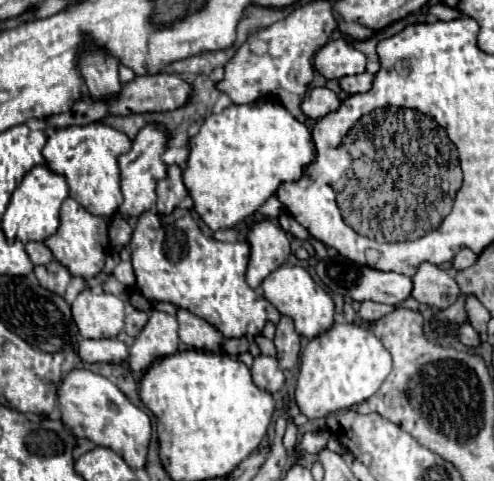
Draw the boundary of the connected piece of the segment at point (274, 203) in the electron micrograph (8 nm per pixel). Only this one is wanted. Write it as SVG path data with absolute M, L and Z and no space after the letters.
M272 195L258 211L264 215L264 217L270 217L270 219L278 219L278 215L282 213L282 203L280 203L280 199L276 197L276 195Z

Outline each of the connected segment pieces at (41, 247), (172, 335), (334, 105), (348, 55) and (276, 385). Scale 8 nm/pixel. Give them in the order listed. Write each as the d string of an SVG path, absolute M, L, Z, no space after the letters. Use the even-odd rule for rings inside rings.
M26 243L26 253L34 265L48 265L52 261L52 253L44 243Z
M152 311L146 327L130 347L130 369L148 371L148 367L166 355L178 351L178 321L174 315Z
M316 87L312 89L306 99L302 101L300 109L304 111L306 117L310 119L320 119L332 111L336 111L340 107L340 101L336 97L334 91L330 91L328 87Z
M334 39L314 55L314 67L326 79L340 79L366 71L366 55L344 39Z
M258 355L252 365L252 379L260 389L266 389L270 393L278 393L284 387L284 373L276 361L276 357Z

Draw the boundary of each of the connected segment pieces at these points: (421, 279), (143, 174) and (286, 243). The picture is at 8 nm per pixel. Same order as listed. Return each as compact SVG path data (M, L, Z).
M422 263L412 277L412 299L436 309L450 307L458 299L456 281L442 269L430 263Z
M148 125L136 135L132 149L118 157L118 165L122 173L120 185L122 185L122 195L124 195L124 203L118 207L118 213L124 219L140 217L144 211L150 211L152 203L156 203L156 193L154 193L156 179L164 179L166 175L166 165L160 159L162 153L164 153L164 131L160 131L160 127L156 125Z
M262 219L250 227L246 241L250 245L246 283L252 289L258 289L266 275L270 275L282 263L286 263L290 255L290 239L278 223Z

